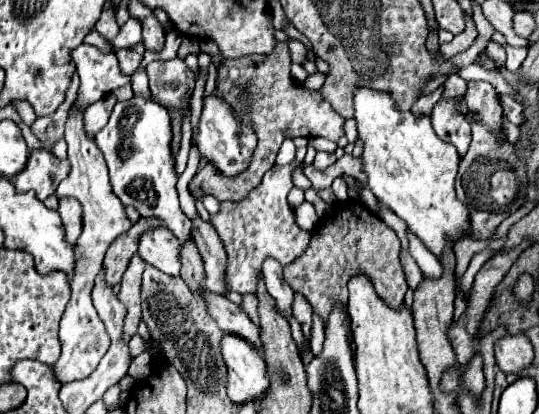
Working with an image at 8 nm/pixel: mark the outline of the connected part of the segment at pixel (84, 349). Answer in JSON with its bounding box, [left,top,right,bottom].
[54,113,130,383]

